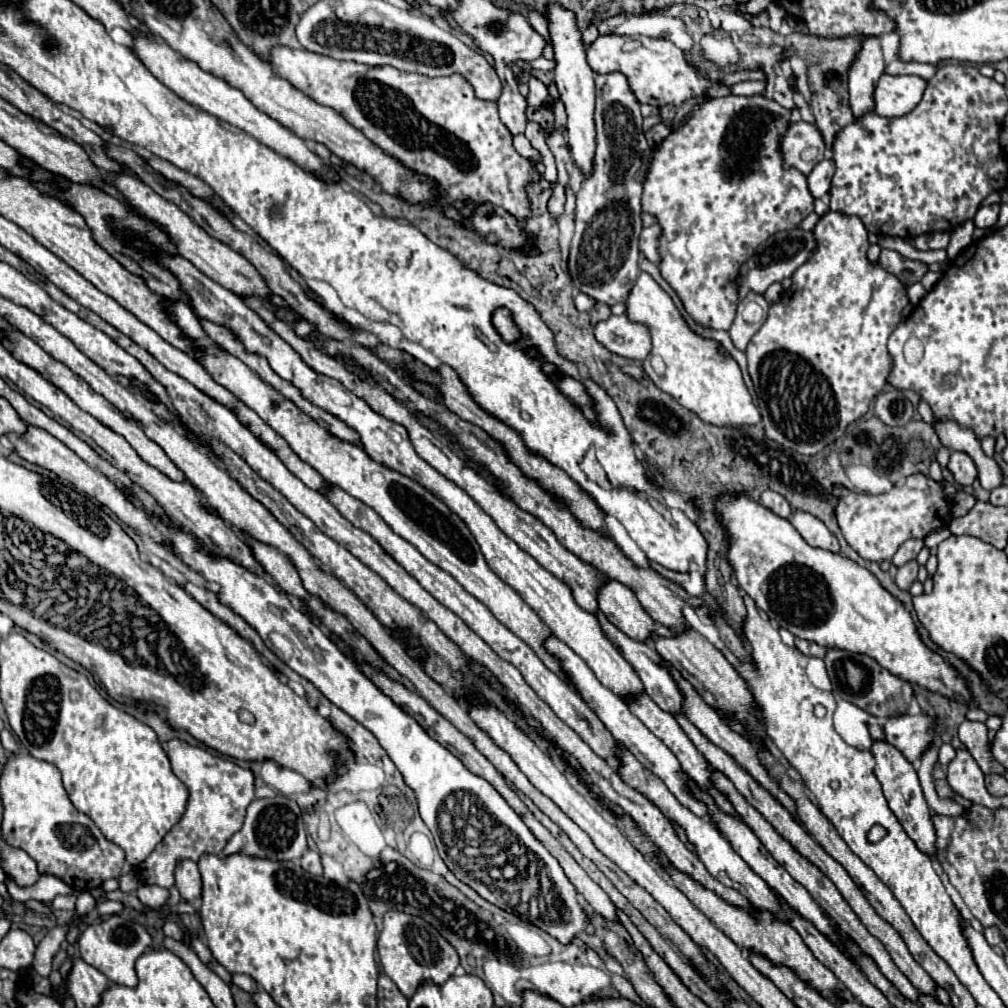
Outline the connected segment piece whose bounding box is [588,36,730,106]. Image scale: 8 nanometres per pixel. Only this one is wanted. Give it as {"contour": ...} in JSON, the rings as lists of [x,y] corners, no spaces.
{"contour":[[[598,36],[590,46],[588,46],[588,64],[594,72],[598,74],[606,74],[606,72],[624,72],[628,76],[628,84],[632,88],[632,92],[638,96],[640,104],[652,104],[656,102],[658,106],[680,106],[682,102],[686,102],[688,98],[702,98],[702,96],[728,96],[730,90],[726,86],[720,86],[716,82],[706,80],[702,74],[696,72],[696,68],[688,66],[686,54],[676,48],[670,40],[662,40],[662,38],[648,38],[648,36]]]}

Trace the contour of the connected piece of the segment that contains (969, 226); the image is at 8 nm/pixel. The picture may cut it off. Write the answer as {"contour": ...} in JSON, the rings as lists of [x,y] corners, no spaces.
{"contour":[[[968,220],[968,222],[964,222],[962,226],[956,228],[956,232],[952,234],[952,240],[950,240],[948,248],[946,248],[950,260],[954,260],[954,258],[956,258],[956,256],[958,256],[958,254],[972,242],[972,232],[974,232],[974,224],[972,224],[972,220]]]}

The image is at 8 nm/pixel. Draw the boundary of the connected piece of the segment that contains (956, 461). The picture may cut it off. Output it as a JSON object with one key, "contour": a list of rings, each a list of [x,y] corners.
{"contour":[[[952,452],[950,462],[948,462],[948,468],[952,470],[954,480],[956,480],[958,484],[962,484],[962,486],[972,484],[972,482],[976,480],[974,460],[972,460],[966,452]]]}

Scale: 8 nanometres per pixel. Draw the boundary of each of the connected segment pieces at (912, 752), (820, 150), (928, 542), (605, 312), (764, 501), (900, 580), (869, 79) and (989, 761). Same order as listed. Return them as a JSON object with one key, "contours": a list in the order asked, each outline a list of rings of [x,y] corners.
{"contours":[[[[904,714],[896,718],[888,718],[884,722],[886,742],[898,748],[906,756],[906,760],[914,762],[932,744],[934,722],[936,720],[926,714],[918,714],[918,716]]],[[[792,122],[780,138],[782,166],[798,168],[802,174],[810,174],[812,168],[824,160],[824,140],[814,124]]],[[[940,528],[938,532],[932,532],[930,536],[924,538],[924,546],[932,550],[932,548],[936,548],[942,540],[946,540],[946,536],[950,536],[950,530],[948,530],[948,528]]],[[[596,302],[594,308],[590,310],[590,320],[592,320],[592,324],[596,324],[596,322],[600,322],[600,320],[606,320],[610,314],[612,314],[612,312],[610,312],[610,306],[608,306],[608,304]]],[[[766,490],[766,492],[762,494],[762,498],[760,498],[760,504],[766,506],[768,510],[772,510],[774,514],[786,518],[786,520],[792,516],[792,512],[790,512],[790,504],[786,502],[786,498],[784,498],[784,496],[778,496],[776,492]]],[[[910,560],[902,568],[898,568],[898,574],[896,574],[898,588],[908,590],[912,586],[912,582],[916,582],[916,576],[918,576],[918,564],[916,564],[916,560]]],[[[866,36],[848,68],[850,108],[856,118],[872,110],[874,100],[870,92],[874,92],[874,84],[878,82],[878,76],[882,76],[882,72],[884,72],[884,60],[882,60],[880,36]]],[[[962,722],[960,730],[958,730],[960,740],[966,744],[968,752],[974,756],[974,760],[978,762],[978,766],[982,768],[982,772],[1002,772],[1004,768],[992,758],[990,754],[990,742],[988,742],[988,728],[982,722]]]]}

